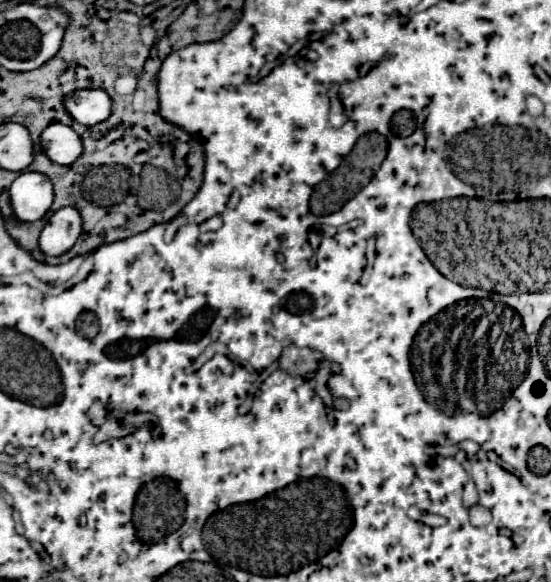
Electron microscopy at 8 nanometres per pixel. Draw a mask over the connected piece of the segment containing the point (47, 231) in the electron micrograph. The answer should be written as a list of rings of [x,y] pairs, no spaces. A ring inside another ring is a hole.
[[[62,207],[46,223],[40,235],[40,249],[46,255],[54,257],[62,255],[76,243],[80,231],[82,231],[80,211],[76,211],[76,207]]]

